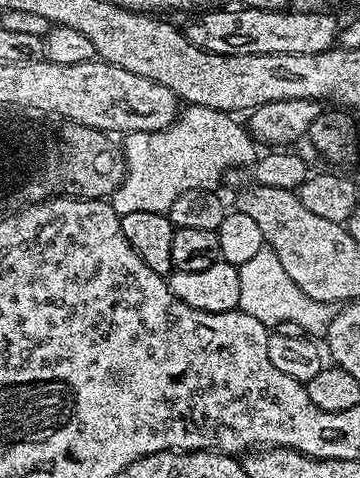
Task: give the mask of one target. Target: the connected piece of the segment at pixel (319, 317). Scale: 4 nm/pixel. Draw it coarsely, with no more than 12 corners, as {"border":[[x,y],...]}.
{"border":[[264,248],[238,267],[238,309],[315,339],[336,310],[292,284]]}

